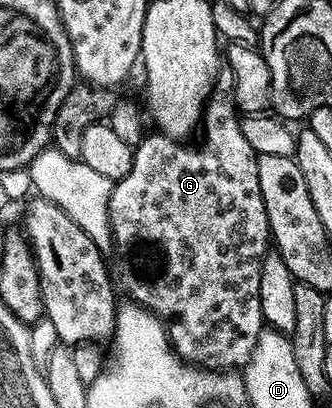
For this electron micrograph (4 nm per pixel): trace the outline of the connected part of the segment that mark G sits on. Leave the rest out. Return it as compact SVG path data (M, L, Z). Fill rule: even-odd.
M230 64L222 67L221 73L215 79L212 93L205 107L205 126L207 131L203 134L203 143L200 146L186 146L186 141L172 136L167 132L148 133L134 147L133 164L124 178L118 179L111 190L111 199L107 202L107 214L111 217L111 238L115 241L115 255L109 258L109 274L114 285L120 291L124 290L126 297L133 303L139 303L146 308L156 319L167 321L166 333L175 354L184 362L199 367L207 367L212 372L231 372L236 368L243 368L250 359L260 331L264 327L263 313L259 303L259 265L263 263L264 254L268 253L269 246L269 219L267 217L268 203L263 200L261 180L259 179L259 158L251 141L247 139L246 129L239 126L239 118L235 115L237 102L227 93L235 90L235 77Z

